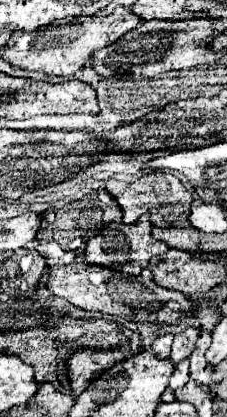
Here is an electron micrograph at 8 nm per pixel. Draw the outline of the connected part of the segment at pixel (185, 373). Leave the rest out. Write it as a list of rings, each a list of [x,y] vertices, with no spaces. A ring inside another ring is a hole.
[[[189,360],[177,364],[175,372],[171,374],[171,382],[169,382],[169,386],[171,386],[171,390],[177,390],[177,388],[183,388],[187,380],[189,380]]]

